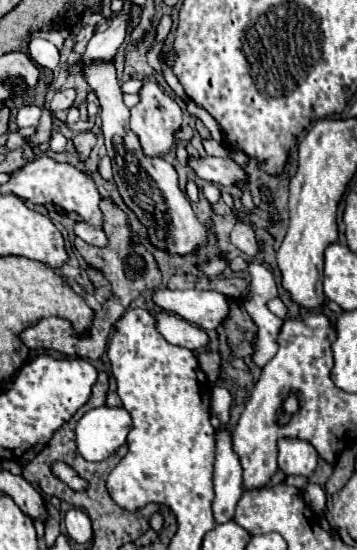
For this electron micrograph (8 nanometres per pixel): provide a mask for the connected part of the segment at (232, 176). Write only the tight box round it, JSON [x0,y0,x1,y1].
[189,156,249,190]

